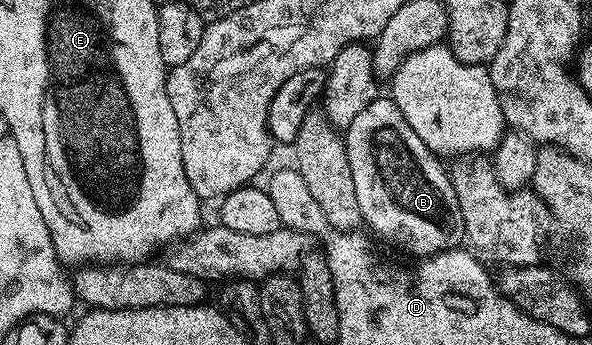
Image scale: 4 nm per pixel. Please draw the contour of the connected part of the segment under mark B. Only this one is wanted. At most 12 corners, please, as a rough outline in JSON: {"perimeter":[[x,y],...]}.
{"perimeter":[[379,97],[344,128],[364,226],[416,257],[462,246],[446,164]]}

